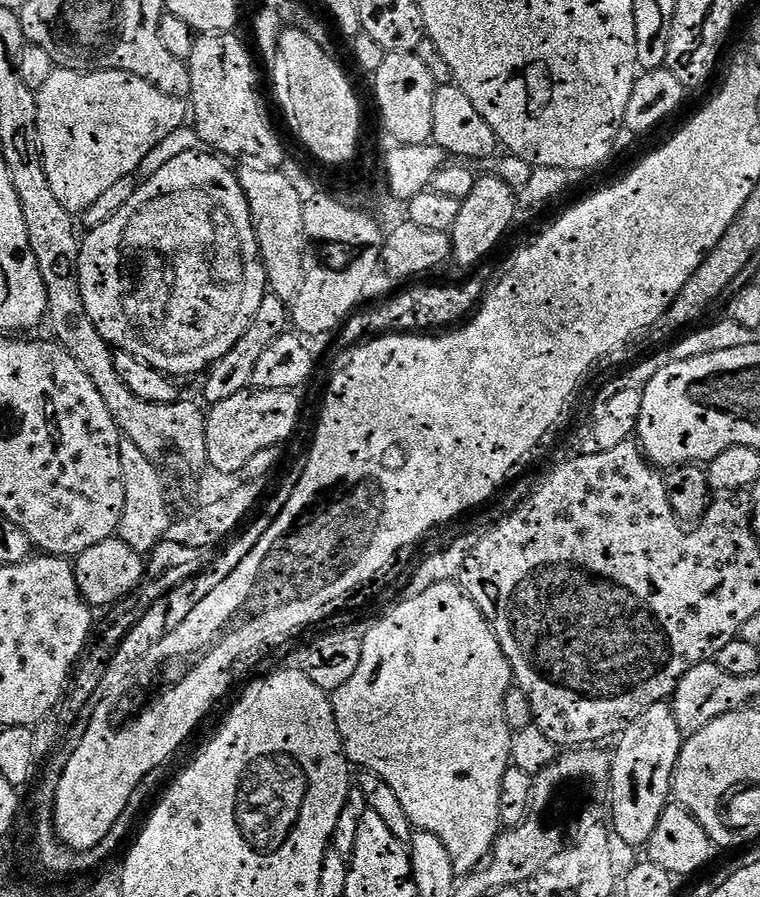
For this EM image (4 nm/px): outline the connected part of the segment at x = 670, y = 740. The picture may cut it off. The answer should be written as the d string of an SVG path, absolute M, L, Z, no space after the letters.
M660 701L650 706L639 720L628 725L626 734L615 741L616 753L612 756L612 777L608 784L612 787L612 824L616 832L628 844L647 845L648 839L654 834L664 809L669 805L672 796L672 779L674 770L682 750L684 733L677 726L671 707Z

